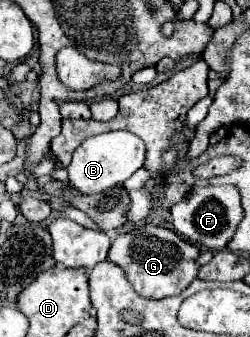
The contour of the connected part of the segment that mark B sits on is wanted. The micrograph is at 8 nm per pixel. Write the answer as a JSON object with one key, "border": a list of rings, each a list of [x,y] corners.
{"border":[[[108,131],[86,139],[72,155],[68,169],[68,183],[84,195],[100,193],[124,183],[136,169],[144,165],[144,143],[130,131]]]}

